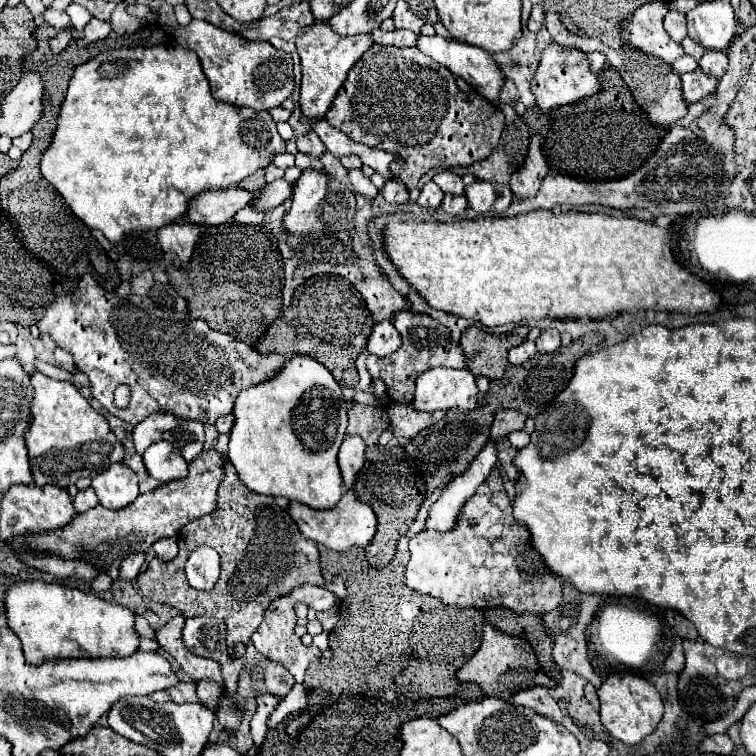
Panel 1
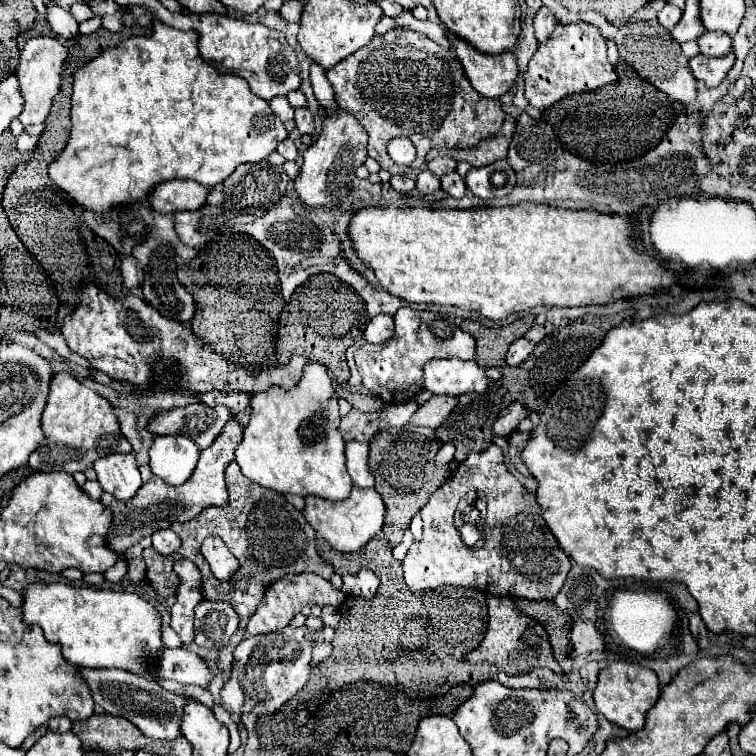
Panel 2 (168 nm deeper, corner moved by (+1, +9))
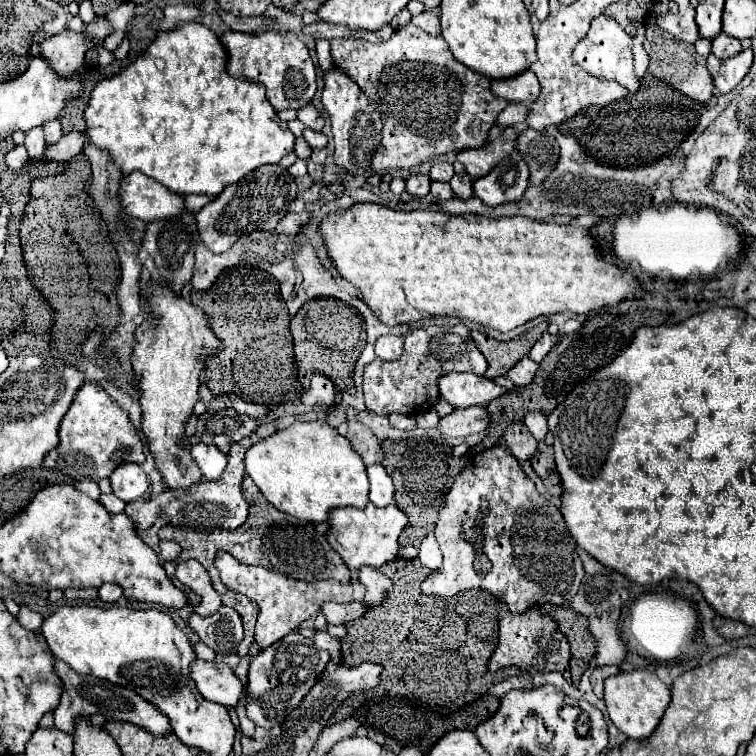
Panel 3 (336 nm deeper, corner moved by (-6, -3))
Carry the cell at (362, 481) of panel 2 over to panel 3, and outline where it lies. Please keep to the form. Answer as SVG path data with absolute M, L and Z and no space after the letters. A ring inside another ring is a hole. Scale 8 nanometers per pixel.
M382 464L368 466L368 478L370 478L370 500L376 506L390 506L394 504L394 484L384 470Z

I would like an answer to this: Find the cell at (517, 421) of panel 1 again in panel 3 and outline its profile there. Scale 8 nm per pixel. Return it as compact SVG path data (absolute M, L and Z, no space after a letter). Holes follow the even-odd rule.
M518 422L518 424L512 424L506 434L504 434L504 440L506 440L506 446L510 448L510 452L518 458L518 460L532 460L534 452L536 452L536 438L528 432L528 428Z

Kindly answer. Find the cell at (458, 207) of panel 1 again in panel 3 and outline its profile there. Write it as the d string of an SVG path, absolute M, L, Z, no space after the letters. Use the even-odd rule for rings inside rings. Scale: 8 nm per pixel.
M460 172L460 174L454 174L450 178L450 186L452 186L452 192L458 196L458 198L470 198L474 192L472 192L472 178L466 174L466 172Z

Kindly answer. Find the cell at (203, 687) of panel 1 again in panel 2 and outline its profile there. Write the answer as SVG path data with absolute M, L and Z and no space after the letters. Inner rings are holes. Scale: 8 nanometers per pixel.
M231 462L227 466L225 482L227 482L227 492L229 492L229 502L223 508L215 508L215 506L203 508L203 512L199 516L195 516L193 520L171 526L177 532L177 536L183 540L183 546L179 548L177 554L173 554L173 556L149 554L149 548L147 548L147 550L143 550L143 558L145 558L145 564L147 564L147 582L151 584L151 588L155 590L157 596L163 596L163 598L175 596L175 588L179 584L179 578L173 572L173 566L175 566L177 560L189 558L197 564L197 568L203 576L203 586L201 586L203 600L229 602L233 606L233 610L239 614L239 618L241 618L239 630L231 636L229 646L223 648L219 652L219 658L217 658L219 668L229 676L231 662L233 662L233 650L243 640L247 622L255 614L255 610L261 604L261 600L265 596L265 590L269 588L271 582L283 578L289 572L295 572L295 574L313 572L313 574L323 576L325 580L329 580L335 572L317 554L313 528L307 524L303 514L299 510L295 510L293 504L289 504L285 500L283 494L279 494L275 490L267 490L259 484L253 484L249 478L245 478L241 474L237 462ZM209 536L219 536L241 564L241 568L227 582L221 582L213 576L213 572L209 568L209 562L201 554L201 544Z

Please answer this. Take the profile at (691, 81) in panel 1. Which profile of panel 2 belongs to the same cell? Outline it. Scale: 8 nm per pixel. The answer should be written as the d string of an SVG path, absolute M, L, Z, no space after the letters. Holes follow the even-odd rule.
M731 52L721 58L707 58L707 56L699 54L689 60L689 68L691 68L697 82L703 82L705 86L715 88L727 76L733 62L735 62L735 56Z

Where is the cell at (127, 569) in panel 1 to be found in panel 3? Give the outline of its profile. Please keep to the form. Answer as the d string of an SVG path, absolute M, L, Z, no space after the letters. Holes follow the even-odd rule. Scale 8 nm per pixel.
M104 584L98 588L98 598L102 602L116 602L122 596L122 588L118 584Z

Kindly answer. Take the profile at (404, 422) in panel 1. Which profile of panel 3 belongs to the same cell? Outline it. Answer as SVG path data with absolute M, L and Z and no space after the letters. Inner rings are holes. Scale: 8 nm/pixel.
M486 406L456 408L450 416L444 416L438 424L442 436L472 436L490 426L490 412Z

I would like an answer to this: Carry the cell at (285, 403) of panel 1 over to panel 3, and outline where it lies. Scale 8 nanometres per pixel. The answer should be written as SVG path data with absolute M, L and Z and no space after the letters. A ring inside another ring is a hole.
M296 422L252 444L246 452L246 472L274 508L314 524L326 522L334 508L366 508L370 502L362 458L328 422Z

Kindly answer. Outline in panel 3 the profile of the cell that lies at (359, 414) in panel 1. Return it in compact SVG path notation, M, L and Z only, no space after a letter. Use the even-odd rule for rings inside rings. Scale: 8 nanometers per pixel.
M348 422L346 438L352 442L352 448L362 456L366 466L378 464L384 460L380 440L374 436L374 432L368 426L364 426L360 422Z

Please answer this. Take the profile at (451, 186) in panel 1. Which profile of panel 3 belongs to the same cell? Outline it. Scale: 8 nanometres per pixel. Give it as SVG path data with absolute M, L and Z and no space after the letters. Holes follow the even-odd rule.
M436 162L432 168L430 168L430 178L432 180L440 180L440 182L448 182L452 178L454 170L452 170L452 164L450 162Z

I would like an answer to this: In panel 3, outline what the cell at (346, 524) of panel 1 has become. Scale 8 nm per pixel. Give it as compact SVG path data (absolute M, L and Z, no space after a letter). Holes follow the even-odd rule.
M370 502L364 510L358 510L358 508L332 510L328 524L330 524L330 530L328 530L326 538L336 548L336 552L342 556L346 566L356 572L360 566L380 568L382 564L396 558L398 536L402 534L404 526L408 524L408 516L402 510L398 510L394 504L378 508Z

